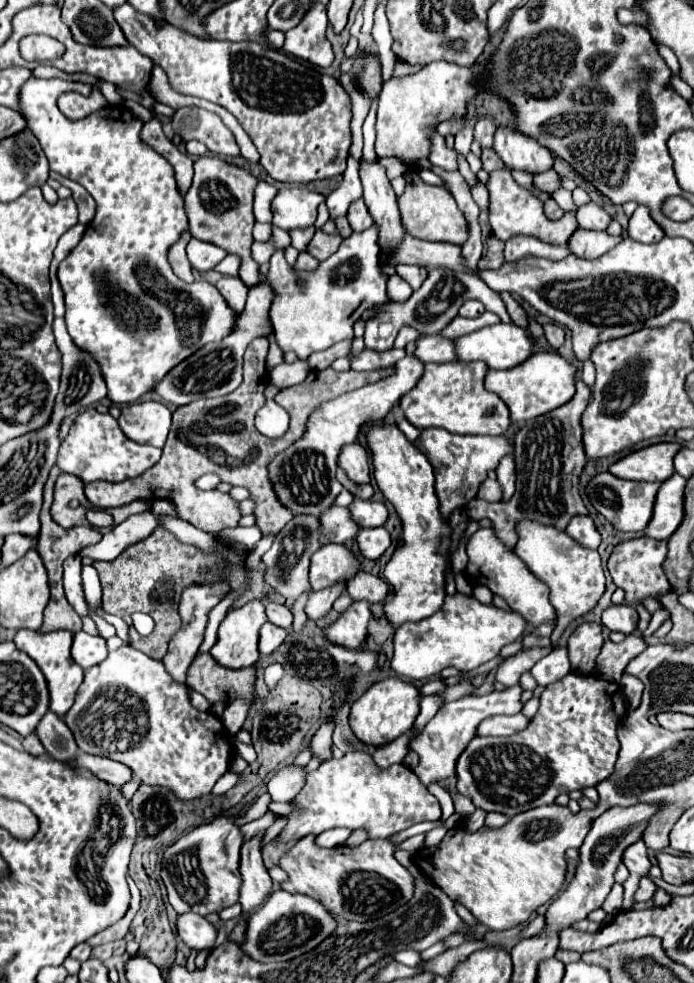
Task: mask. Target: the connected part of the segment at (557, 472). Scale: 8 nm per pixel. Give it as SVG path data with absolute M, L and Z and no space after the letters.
M578 381L574 399L570 399L560 409L554 409L542 417L526 421L514 439L516 447L514 457L518 473L516 493L512 495L510 501L498 501L498 503L488 503L476 497L474 501L470 501L470 505L466 505L468 517L472 519L488 517L498 537L508 547L514 547L518 541L516 523L520 519L536 519L544 525L566 529L570 517L588 513L580 497L580 473L586 465L580 417L588 405L588 399L590 399L590 389L582 381Z

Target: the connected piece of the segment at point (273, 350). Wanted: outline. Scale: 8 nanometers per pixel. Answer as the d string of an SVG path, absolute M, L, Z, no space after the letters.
M271 334L268 337L268 340L270 344L269 344L268 355L266 357L266 367L268 370L271 370L276 365L283 363L284 359L283 359L283 352L281 351L279 346L276 344L274 334Z

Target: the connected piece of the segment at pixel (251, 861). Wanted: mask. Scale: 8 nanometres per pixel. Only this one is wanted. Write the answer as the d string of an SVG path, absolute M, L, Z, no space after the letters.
M264 833L258 837L250 839L248 843L242 845L242 859L240 859L240 873L242 873L242 889L240 889L240 905L242 905L242 915L238 925L232 929L228 935L230 941L240 945L246 935L246 921L252 911L256 911L266 897L272 891L272 877L268 869L262 863L262 847L260 839Z

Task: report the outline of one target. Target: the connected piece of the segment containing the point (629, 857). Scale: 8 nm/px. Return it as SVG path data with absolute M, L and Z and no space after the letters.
M638 841L626 849L624 865L630 871L630 877L624 881L624 907L622 909L630 909L634 905L634 893L638 889L640 879L646 877L652 867L648 861L648 849L642 841Z

